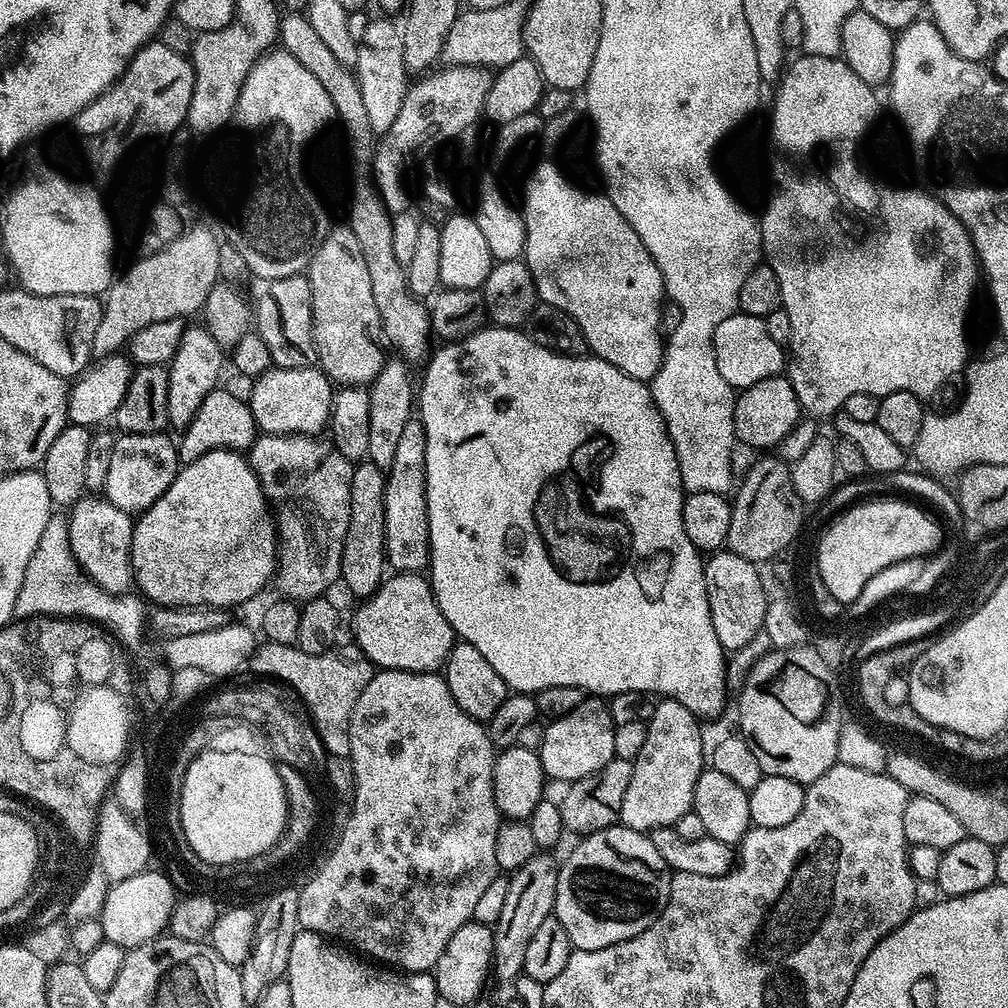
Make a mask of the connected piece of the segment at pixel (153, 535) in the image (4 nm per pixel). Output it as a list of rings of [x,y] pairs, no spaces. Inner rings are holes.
[[[231,448],[202,454],[194,462],[183,465],[174,482],[132,526],[132,579],[139,595],[153,605],[210,606],[235,609],[235,604],[252,600],[276,575],[278,537],[276,522],[264,499],[258,478],[247,459]]]

